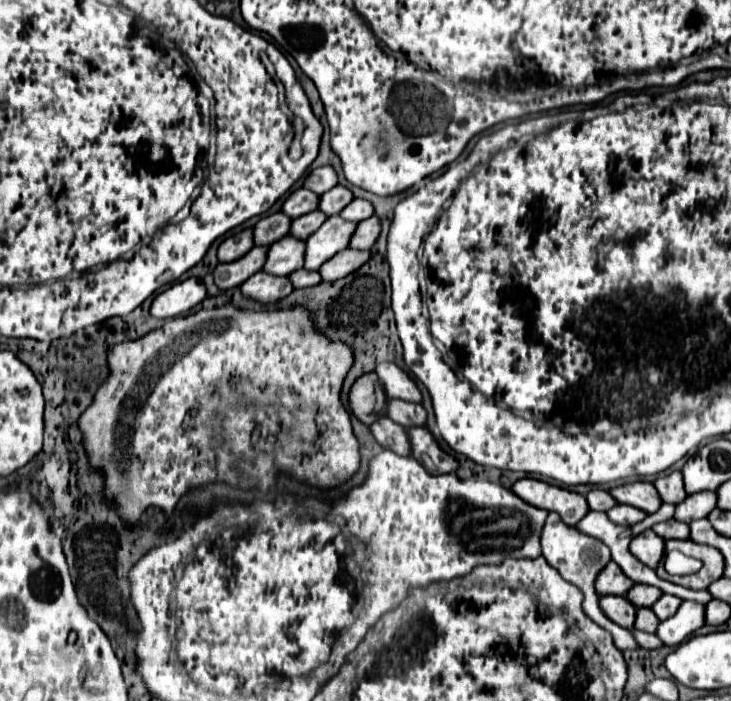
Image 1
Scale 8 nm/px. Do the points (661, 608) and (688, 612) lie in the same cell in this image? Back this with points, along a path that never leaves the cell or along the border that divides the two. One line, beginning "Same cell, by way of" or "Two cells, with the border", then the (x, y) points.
Two cells, with the border (660, 621), (670, 619), (673, 615), (675, 615), (675, 613), (679, 610), (679, 607), (684, 603), (684, 600)

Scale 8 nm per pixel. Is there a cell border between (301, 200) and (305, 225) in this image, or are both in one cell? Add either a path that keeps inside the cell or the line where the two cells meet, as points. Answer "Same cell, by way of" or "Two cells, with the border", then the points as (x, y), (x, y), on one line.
Two cells, with the border (292, 220), (297, 219), (297, 217), (302, 217), (307, 213), (311, 213), (311, 211), (316, 211), (319, 208)

